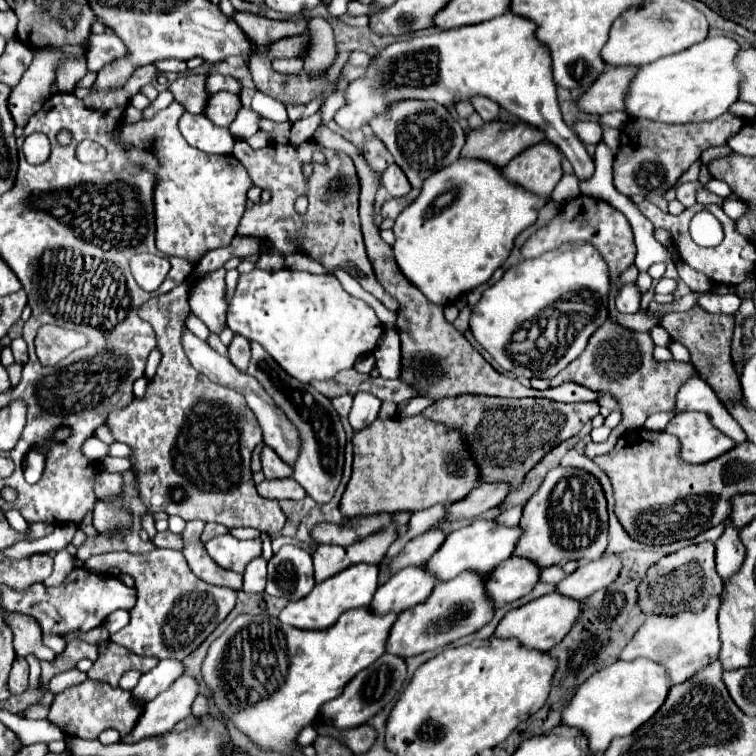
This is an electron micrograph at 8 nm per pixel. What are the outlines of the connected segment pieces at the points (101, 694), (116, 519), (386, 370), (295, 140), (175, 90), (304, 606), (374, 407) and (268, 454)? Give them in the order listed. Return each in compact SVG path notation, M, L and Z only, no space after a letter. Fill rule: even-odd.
M86 678L84 682L56 694L48 712L48 720L56 724L66 736L96 740L98 734L106 728L114 728L120 732L120 736L128 736L132 728L136 726L142 710L144 708L132 700L132 692L122 690L122 688L112 688L110 684L100 682L100 680Z
M98 500L92 512L92 524L98 532L108 532L114 528L128 528L130 526L130 512L118 508L116 502Z
M386 330L380 338L378 348L374 350L376 368L382 378L398 378L400 376L400 338L396 332Z
M318 111L314 115L299 120L292 124L289 142L291 144L300 144L307 138L311 138L321 123L321 112Z
M188 74L180 76L170 84L170 92L174 94L174 100L184 104L184 108L190 114L204 114L206 102L210 98L206 90L206 74Z
M364 562L352 564L344 568L342 572L338 572L336 576L330 576L328 580L316 584L314 590L306 598L288 602L288 606L280 612L278 620L294 628L302 628L302 630L324 630L324 628L330 628L342 612L368 606L372 602L376 588L378 588L378 566L364 564Z
M356 394L350 416L348 416L350 426L354 430L360 430L360 428L366 428L368 424L372 424L372 420L378 418L380 404L382 402L372 394Z
M264 446L262 450L262 472L268 480L276 480L276 478L290 478L292 476L292 468L286 466L276 452L272 452L268 446Z

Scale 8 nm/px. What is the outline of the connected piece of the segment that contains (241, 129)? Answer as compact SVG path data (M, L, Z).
M242 107L238 112L238 116L236 116L236 120L230 126L230 134L238 140L250 138L252 134L256 134L260 130L260 126L258 126L260 118L261 116L252 109Z

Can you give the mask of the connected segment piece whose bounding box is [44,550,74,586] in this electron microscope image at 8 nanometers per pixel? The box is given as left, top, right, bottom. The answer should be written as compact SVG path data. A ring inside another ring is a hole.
M60 550L56 554L56 558L54 558L54 572L52 572L52 576L44 584L58 586L72 568L74 568L74 556L68 554L68 550Z

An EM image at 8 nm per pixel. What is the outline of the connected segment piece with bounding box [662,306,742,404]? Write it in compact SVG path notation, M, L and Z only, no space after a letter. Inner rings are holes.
M694 306L686 312L670 312L664 316L662 326L670 332L672 340L680 340L692 356L692 362L700 374L702 380L716 392L718 400L722 404L728 402L740 402L742 392L740 392L740 378L734 370L734 362L730 356L730 340L732 340L732 330L734 330L734 316L720 316L720 314L708 314L700 306Z

